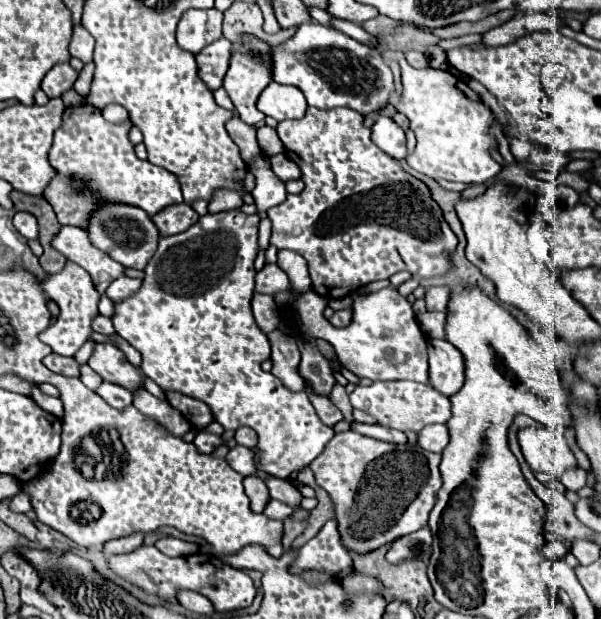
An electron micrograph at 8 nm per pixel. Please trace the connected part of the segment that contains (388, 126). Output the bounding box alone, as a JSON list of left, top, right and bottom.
[372,115,406,159]

